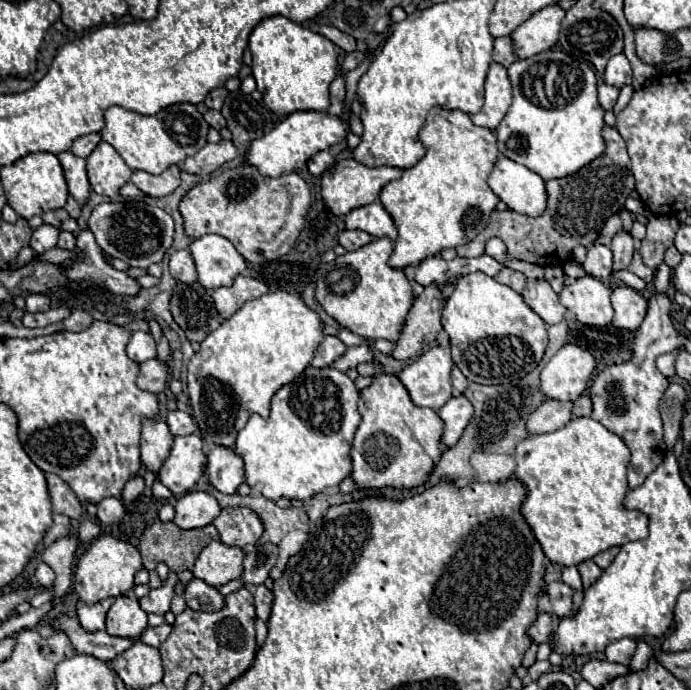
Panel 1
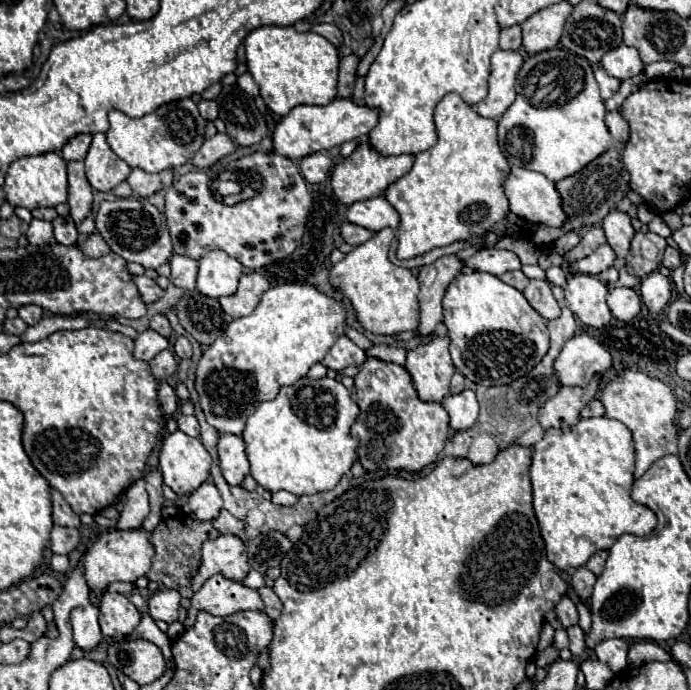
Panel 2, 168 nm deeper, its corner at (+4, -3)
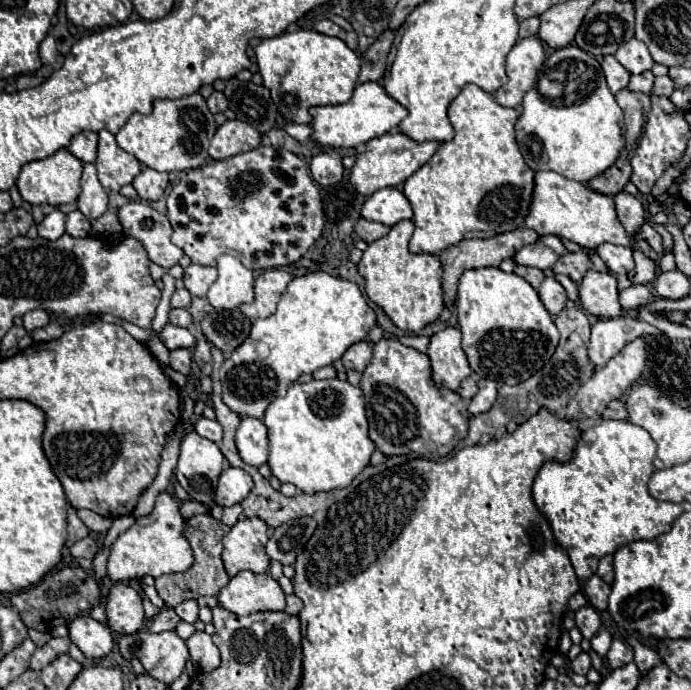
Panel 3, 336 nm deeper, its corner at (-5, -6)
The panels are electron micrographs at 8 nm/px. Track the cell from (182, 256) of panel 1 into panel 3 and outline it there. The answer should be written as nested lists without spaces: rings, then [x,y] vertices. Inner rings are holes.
[[[189,264],[185,268],[185,274],[183,274],[185,288],[193,296],[205,296],[209,286],[215,280],[217,280],[217,270],[215,268],[207,268],[207,266],[199,266],[199,264]]]

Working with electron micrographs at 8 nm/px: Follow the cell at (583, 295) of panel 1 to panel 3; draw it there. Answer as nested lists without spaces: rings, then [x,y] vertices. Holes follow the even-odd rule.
[[[589,270],[579,284],[579,300],[581,306],[599,320],[617,318],[623,314],[617,296],[617,280],[611,274]]]

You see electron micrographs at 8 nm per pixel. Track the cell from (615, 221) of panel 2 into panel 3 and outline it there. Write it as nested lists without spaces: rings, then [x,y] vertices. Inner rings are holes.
[[[627,192],[617,194],[615,208],[617,208],[617,218],[621,220],[621,224],[625,224],[625,232],[629,232],[629,236],[633,236],[633,232],[637,232],[641,224],[645,224],[645,210],[635,196]]]

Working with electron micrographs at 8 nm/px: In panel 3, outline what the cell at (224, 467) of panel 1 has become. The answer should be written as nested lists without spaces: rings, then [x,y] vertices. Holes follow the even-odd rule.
[[[243,418],[237,434],[235,444],[239,450],[239,456],[249,466],[261,466],[267,462],[267,428],[261,420],[255,418]]]

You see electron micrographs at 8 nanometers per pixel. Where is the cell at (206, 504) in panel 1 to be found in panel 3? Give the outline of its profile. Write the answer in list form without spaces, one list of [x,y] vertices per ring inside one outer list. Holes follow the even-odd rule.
[[[227,466],[219,476],[219,486],[215,492],[217,506],[233,506],[239,504],[251,490],[253,482],[245,470]]]

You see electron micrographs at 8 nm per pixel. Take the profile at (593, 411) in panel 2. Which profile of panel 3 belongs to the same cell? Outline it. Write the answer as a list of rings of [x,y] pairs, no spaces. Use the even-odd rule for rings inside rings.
[[[613,400],[605,412],[601,414],[601,418],[613,418],[613,420],[627,420],[627,410],[625,404],[621,400]]]

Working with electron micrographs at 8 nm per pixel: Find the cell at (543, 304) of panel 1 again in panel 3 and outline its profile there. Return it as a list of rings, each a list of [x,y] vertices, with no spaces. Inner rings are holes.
[[[547,276],[543,280],[543,284],[537,288],[537,294],[539,294],[541,302],[545,304],[545,308],[549,310],[549,314],[553,314],[553,316],[557,316],[565,308],[567,294],[565,294],[563,286],[553,276]]]

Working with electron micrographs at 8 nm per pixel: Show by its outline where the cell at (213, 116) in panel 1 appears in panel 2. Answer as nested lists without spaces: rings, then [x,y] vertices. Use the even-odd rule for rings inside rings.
[[[202,99],[198,103],[198,109],[200,109],[200,115],[206,119],[206,121],[214,121],[218,117],[218,103],[212,101],[212,99]]]

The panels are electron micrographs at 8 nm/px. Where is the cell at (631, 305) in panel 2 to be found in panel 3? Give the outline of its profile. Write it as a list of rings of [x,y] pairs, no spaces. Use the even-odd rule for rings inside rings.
[[[633,284],[627,290],[619,292],[619,302],[621,302],[623,310],[633,310],[633,312],[643,308],[645,304],[649,304],[651,298],[653,298],[653,294],[649,292],[649,288],[641,286],[641,284]]]

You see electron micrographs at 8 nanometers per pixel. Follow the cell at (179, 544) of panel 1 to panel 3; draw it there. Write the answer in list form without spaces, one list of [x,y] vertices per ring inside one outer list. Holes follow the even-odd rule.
[[[199,514],[199,516],[193,516],[185,522],[183,534],[191,544],[191,552],[193,552],[195,562],[185,572],[175,572],[175,574],[165,574],[165,576],[155,578],[155,588],[169,608],[175,608],[179,602],[189,600],[189,598],[215,596],[229,582],[229,576],[227,576],[223,562],[221,562],[221,550],[223,550],[221,538],[227,532],[229,532],[229,526],[217,522],[211,514]]]

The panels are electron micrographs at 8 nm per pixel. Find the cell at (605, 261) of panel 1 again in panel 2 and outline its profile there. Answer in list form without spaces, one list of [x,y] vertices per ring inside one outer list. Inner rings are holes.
[[[604,243],[590,257],[584,257],[584,259],[572,263],[572,265],[566,265],[564,271],[580,271],[580,273],[598,275],[600,271],[606,271],[614,263],[616,263],[616,253],[608,243]]]

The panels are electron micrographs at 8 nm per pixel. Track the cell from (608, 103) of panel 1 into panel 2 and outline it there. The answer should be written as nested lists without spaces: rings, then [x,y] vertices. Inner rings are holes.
[[[598,67],[598,69],[594,71],[594,75],[596,75],[596,81],[598,81],[598,85],[600,85],[600,95],[602,95],[604,101],[606,101],[608,97],[612,97],[612,95],[618,91],[620,81],[618,81],[616,77],[608,75],[602,67]]]

